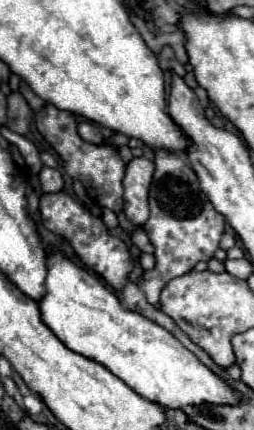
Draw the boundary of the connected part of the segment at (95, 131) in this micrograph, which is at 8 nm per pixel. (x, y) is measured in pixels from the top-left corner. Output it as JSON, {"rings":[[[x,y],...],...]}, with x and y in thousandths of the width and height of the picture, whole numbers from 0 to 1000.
{"rings":[[[323,281],[323,286],[307,291],[307,309],[315,309],[315,319],[323,319],[331,328],[346,328],[346,333],[378,333],[378,337],[386,337],[386,333],[409,328],[394,300],[386,300],[370,286],[354,286],[354,281]]]}

